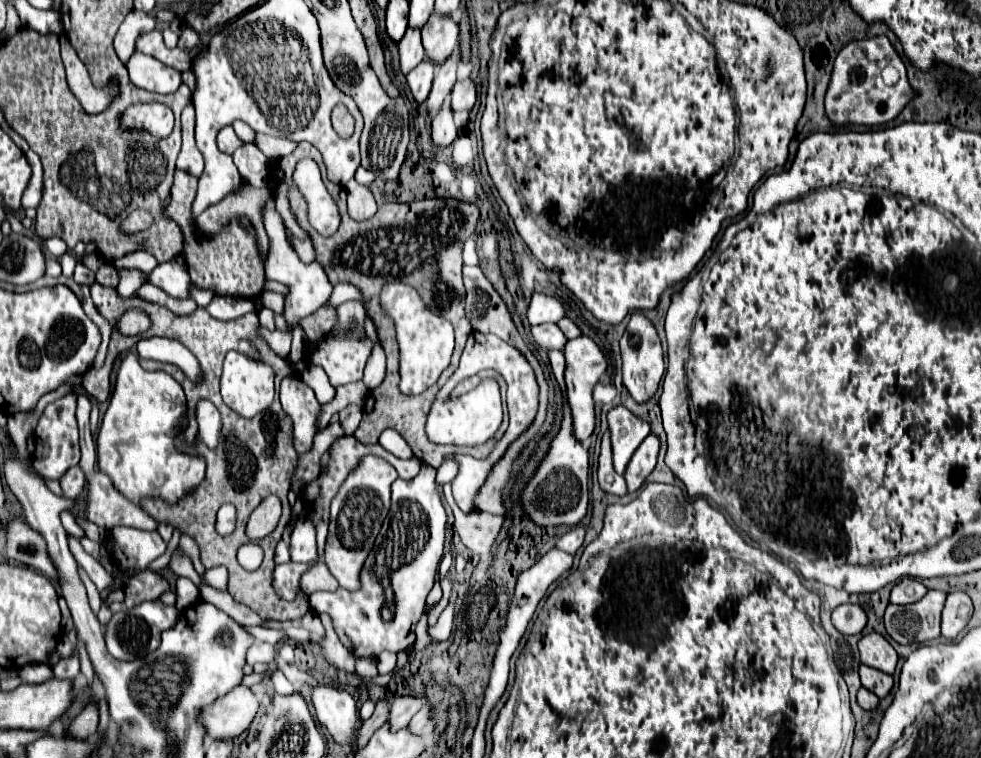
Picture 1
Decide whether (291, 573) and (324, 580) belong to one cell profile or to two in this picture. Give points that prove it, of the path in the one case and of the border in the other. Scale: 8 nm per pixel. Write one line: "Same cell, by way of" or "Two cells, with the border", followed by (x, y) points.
Two cells, with the border (300, 588), (300, 580), (302, 579), (303, 574), (307, 570), (312, 568), (313, 565)

